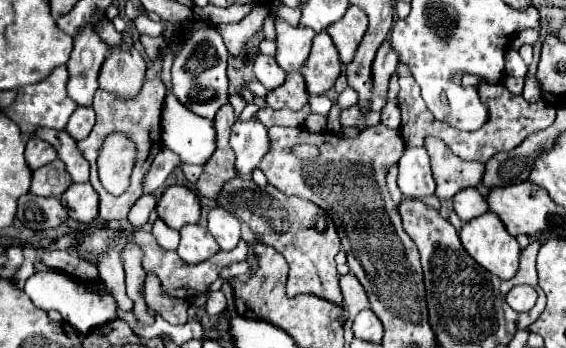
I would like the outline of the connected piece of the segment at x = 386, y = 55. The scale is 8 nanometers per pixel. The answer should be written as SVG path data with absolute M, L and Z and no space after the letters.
M385 41L373 61L373 93L377 97L387 97L387 89L389 89L389 79L397 69L397 55L391 49L389 41Z

